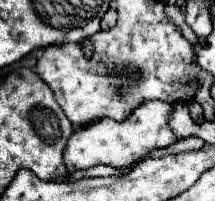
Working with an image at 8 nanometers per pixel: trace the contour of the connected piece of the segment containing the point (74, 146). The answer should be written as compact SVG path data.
M145 100L123 122L115 122L113 118L101 118L97 122L77 128L75 134L67 140L67 146L63 152L65 168L69 170L69 174L73 174L75 170L97 166L97 164L125 168L125 166L135 164L139 158L143 158L151 150L173 144L177 138L173 136L169 124L167 124L167 114L171 112L171 108L173 106L169 102Z

